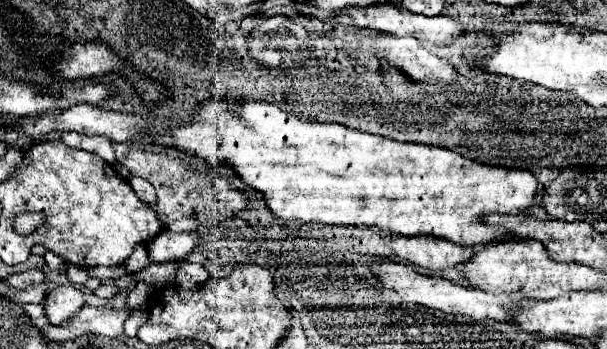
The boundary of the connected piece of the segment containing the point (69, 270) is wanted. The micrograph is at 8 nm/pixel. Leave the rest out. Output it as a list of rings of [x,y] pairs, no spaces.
[[[66,263],[66,274],[70,281],[75,284],[84,285],[89,279],[86,268],[71,263]]]

